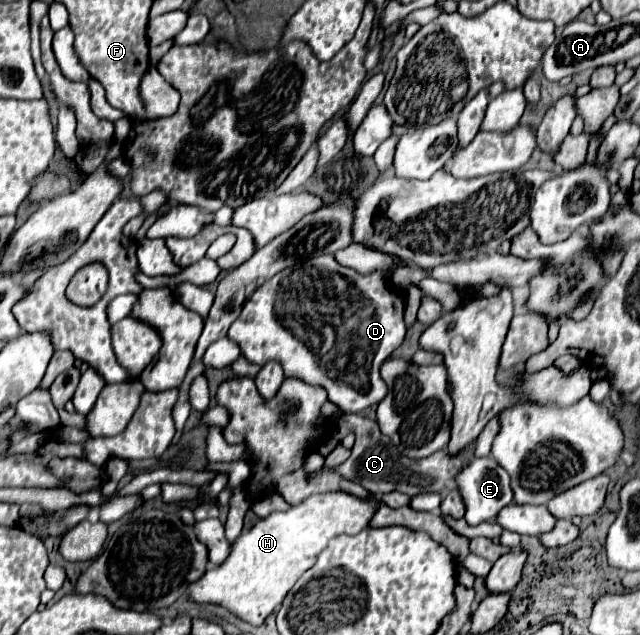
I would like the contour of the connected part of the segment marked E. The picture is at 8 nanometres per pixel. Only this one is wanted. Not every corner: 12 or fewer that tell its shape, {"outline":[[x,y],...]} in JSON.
{"outline":[[492,457],[456,475],[468,525],[494,523],[512,503],[510,477]]}

